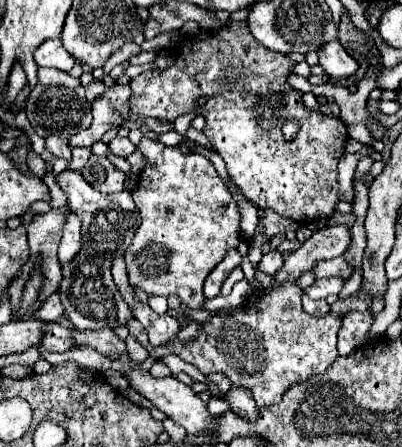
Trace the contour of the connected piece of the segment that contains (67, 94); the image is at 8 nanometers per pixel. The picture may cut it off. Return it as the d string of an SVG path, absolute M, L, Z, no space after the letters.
M38 69L38 83L32 89L30 97L26 99L24 111L26 111L34 131L44 139L56 135L56 137L68 141L76 131L82 131L86 127L90 127L90 123L92 123L90 105L86 101L80 79L74 79L68 73L58 71L58 69Z

